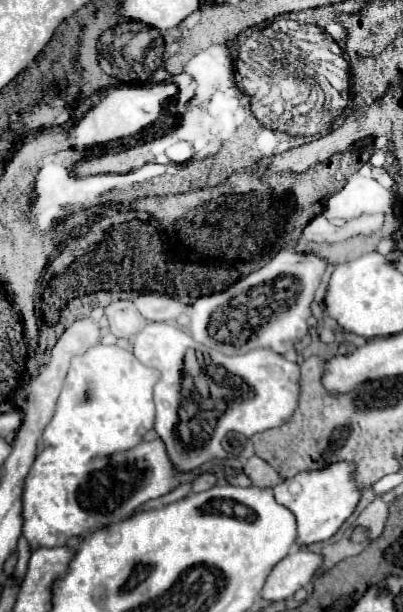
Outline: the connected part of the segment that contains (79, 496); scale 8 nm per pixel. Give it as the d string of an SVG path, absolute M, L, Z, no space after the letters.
M161 438L151 442L141 440L135 448L103 458L89 458L79 448L44 444L25 478L23 536L27 538L31 550L65 546L71 536L83 536L91 528L127 518L147 500L159 498L197 476L197 470L181 472L175 468Z

